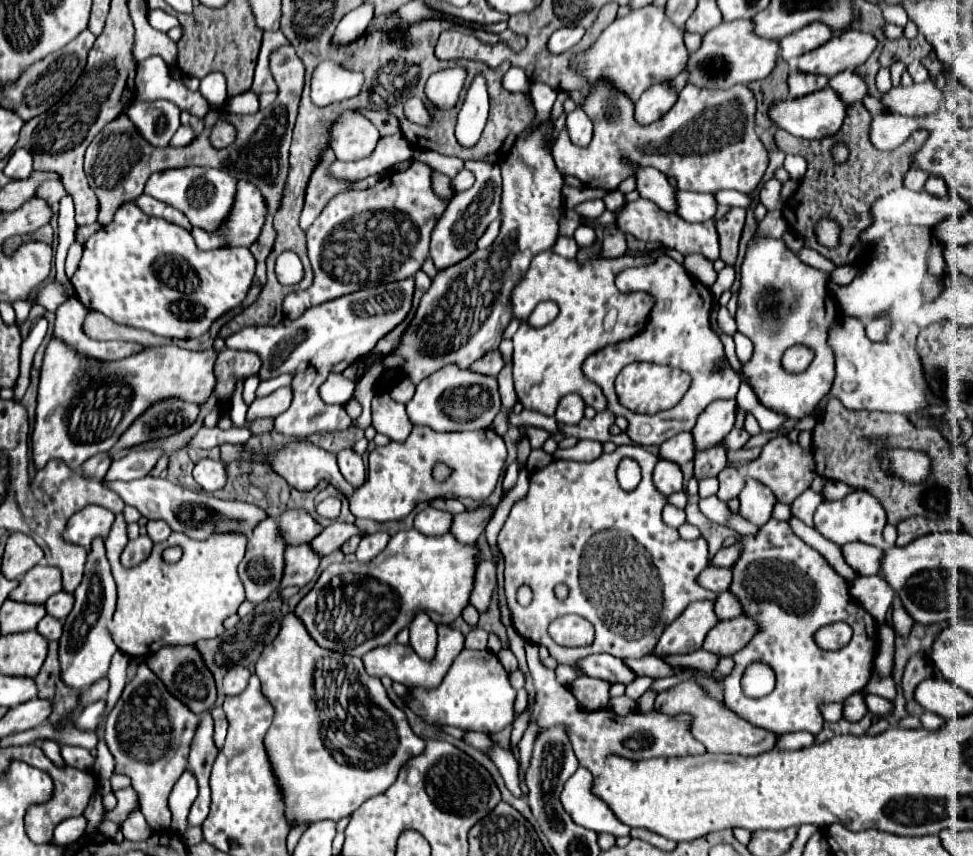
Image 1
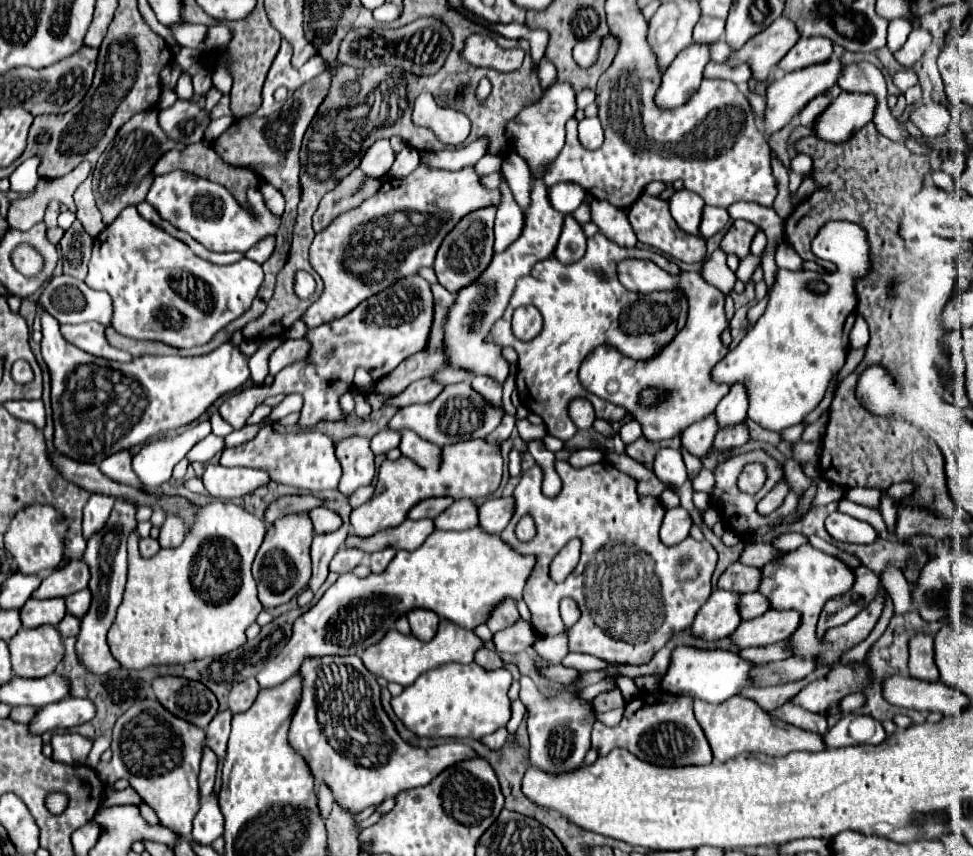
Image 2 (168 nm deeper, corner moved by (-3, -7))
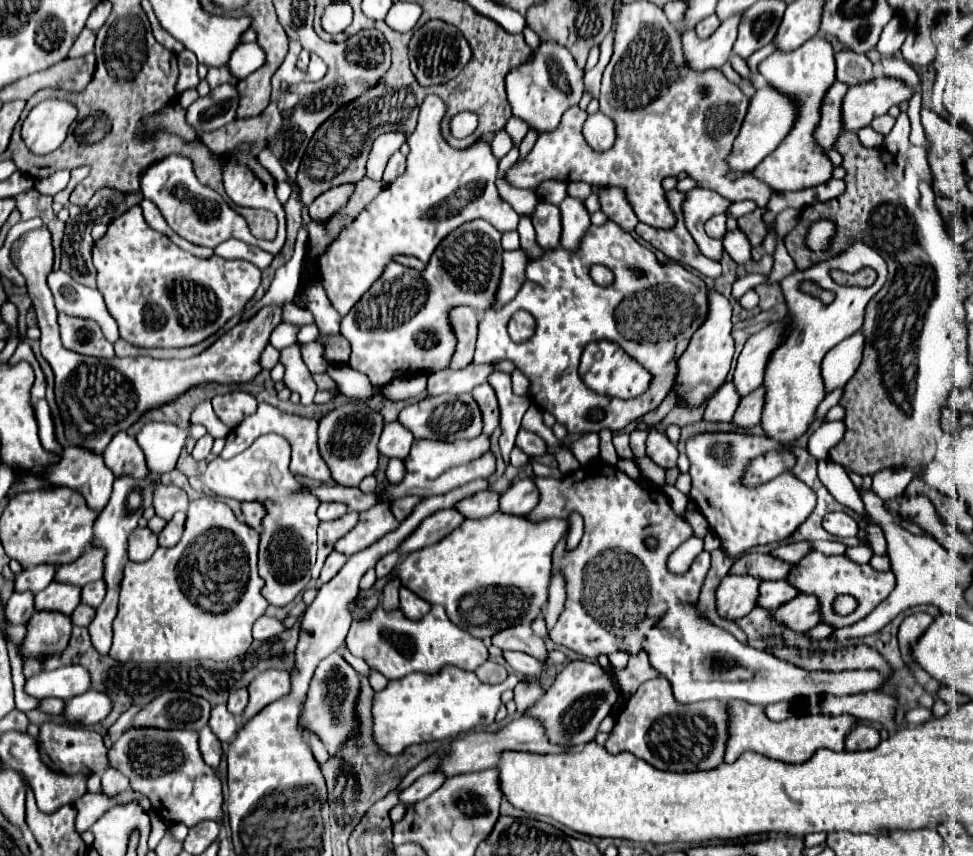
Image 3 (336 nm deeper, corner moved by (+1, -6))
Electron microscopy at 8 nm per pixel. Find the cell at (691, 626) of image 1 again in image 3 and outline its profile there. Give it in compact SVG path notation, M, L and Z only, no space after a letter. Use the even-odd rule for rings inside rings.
M727 575L721 585L717 587L717 613L723 619L737 621L745 617L757 601L757 587L759 579L755 577L741 577L741 575Z

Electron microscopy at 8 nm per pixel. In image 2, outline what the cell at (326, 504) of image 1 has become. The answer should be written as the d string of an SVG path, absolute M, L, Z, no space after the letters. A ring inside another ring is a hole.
M365 486L365 488L359 488L351 498L349 498L349 504L353 506L353 508L357 508L357 506L361 506L361 504L365 504L371 496L373 496L373 486Z

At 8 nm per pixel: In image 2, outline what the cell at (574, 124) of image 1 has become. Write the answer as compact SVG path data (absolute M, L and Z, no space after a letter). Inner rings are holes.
M585 118L579 122L579 140L585 148L595 150L601 148L605 136L603 136L603 126L599 122L599 118Z

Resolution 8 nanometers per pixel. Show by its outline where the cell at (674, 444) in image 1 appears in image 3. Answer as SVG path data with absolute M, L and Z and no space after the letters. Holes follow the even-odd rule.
M725 383L719 393L715 393L705 407L703 419L711 423L729 423L731 413L735 413L735 405L739 405L739 395L731 383Z

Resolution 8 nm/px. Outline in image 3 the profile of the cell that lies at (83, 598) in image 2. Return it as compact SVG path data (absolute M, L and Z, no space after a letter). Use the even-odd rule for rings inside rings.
M95 581L95 583L85 585L81 589L81 603L89 605L93 609L97 609L101 605L103 597L105 597L105 585L103 585L103 581Z

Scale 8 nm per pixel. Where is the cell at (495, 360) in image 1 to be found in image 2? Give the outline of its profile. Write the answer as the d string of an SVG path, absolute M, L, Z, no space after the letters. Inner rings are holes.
M477 374L477 376L473 378L471 386L473 386L479 394L483 394L483 398L487 398L487 402L493 402L493 406L503 408L503 402L501 402L503 390L501 390L501 386L499 386L493 378L489 378L489 376L479 376L479 374Z

